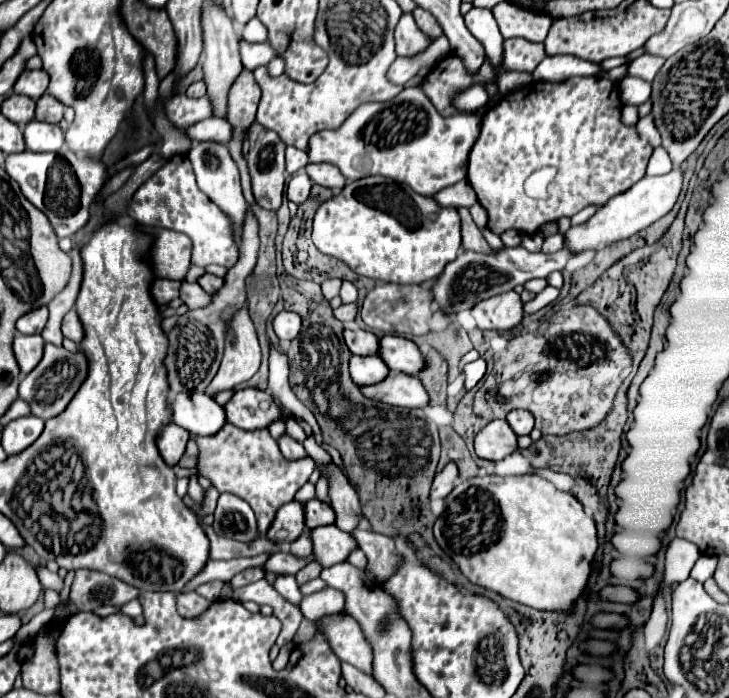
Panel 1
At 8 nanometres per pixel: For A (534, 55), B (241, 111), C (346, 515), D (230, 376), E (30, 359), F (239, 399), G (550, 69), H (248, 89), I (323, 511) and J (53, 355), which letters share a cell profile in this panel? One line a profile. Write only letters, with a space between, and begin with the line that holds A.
A
B H
C
D
E
F
G
I
J

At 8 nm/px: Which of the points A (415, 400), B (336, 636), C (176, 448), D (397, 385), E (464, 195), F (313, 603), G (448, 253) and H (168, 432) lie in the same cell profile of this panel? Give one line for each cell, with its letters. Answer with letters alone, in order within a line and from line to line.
A D
B
C H
E
F
G

